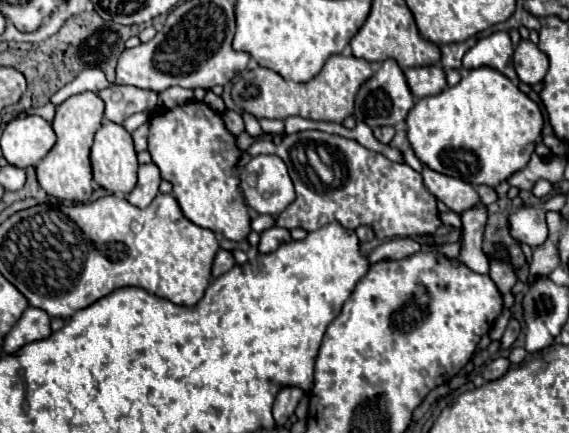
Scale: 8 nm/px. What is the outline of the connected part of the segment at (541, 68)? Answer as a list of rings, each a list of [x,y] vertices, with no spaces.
[[[522,40],[514,52],[514,66],[524,84],[538,84],[548,72],[548,56],[530,40]]]

